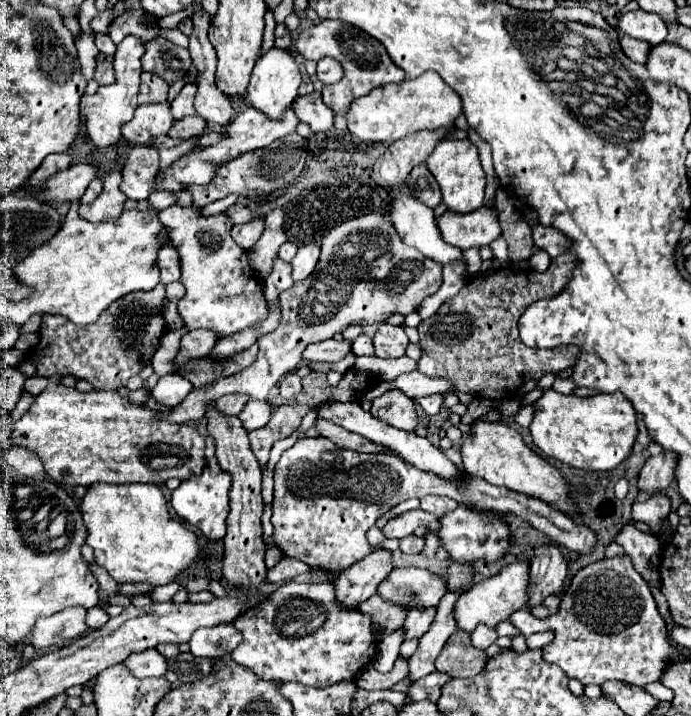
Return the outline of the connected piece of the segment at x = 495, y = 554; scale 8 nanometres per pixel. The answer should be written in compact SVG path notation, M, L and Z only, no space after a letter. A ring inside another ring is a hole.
M457 507L449 513L445 513L441 517L441 527L437 532L439 535L439 545L443 546L453 560L465 560L467 562L474 562L479 559L485 561L499 561L503 555L509 553L511 547L511 529L505 517L501 517L499 513L489 515L489 513L477 513L469 509L469 515L463 513L463 509L467 507ZM457 511L457 513L455 513Z

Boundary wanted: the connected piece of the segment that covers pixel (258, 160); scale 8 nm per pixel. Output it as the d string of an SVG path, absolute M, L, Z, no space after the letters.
M289 133L289 135L273 141L265 149L255 149L255 153L243 153L237 159L229 161L227 165L219 167L215 179L209 185L203 185L203 187L191 185L187 191L193 195L193 203L197 207L205 207L229 193L235 193L241 197L269 195L271 191L285 189L287 185L291 185L303 171L305 159L307 159L307 139L297 133Z

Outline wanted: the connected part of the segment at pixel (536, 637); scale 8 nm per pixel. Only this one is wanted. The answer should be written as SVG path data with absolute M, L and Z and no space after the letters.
M543 631L543 633L533 633L529 637L525 637L525 643L529 649L543 649L547 643L553 641L553 633L551 631Z

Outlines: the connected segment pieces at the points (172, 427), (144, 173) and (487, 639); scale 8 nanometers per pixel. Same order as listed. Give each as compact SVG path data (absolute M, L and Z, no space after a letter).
M49 383L41 395L35 397L31 409L23 415L23 419L17 421L13 435L13 445L23 445L35 451L43 465L45 473L61 485L93 485L93 483L155 483L163 485L167 479L177 477L179 481L189 479L191 475L199 475L205 461L205 437L193 427L193 425L179 425L165 421L161 413L131 403L127 395L121 395L119 391L105 391L95 389L81 393L75 387L65 387L63 383Z
M151 145L133 147L121 169L123 181L119 189L127 195L127 199L133 199L133 201L147 199L151 193L149 185L157 169L159 169L159 153L155 147Z
M479 625L479 629L475 629L475 633L471 633L471 643L477 647L477 649L487 649L491 643L495 643L497 639L497 631L487 627L487 625Z

